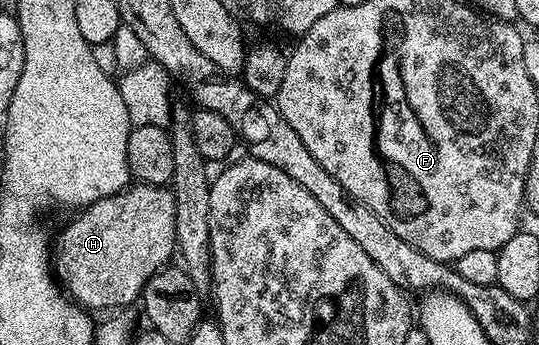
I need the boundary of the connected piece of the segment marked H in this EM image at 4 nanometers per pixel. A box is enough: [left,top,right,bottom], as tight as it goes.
[53,182,176,312]

